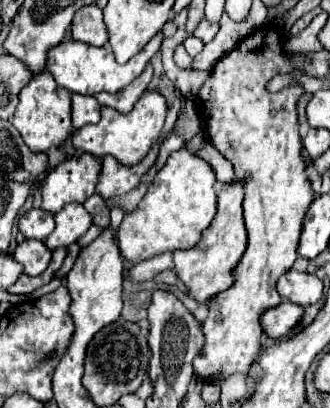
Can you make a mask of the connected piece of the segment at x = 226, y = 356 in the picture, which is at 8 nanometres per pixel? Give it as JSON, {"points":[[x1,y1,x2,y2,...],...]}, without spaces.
{"points":[[276,27,258,29,254,35,242,39,240,45,216,63,196,101,204,117,208,139,232,161,236,177,250,175,250,181,244,185,248,247,236,271,232,271,232,287,208,301,208,317,202,325,206,343,194,357,194,371,202,379,226,381,234,373,246,375,256,363,264,333,260,317,266,309,282,301,276,291,276,281,292,269,298,259,302,219,314,199,314,191,304,173,306,165,296,117,296,101,302,95,302,87,292,85,280,93,266,91,266,83,274,75,294,69,280,41,282,35]]}

